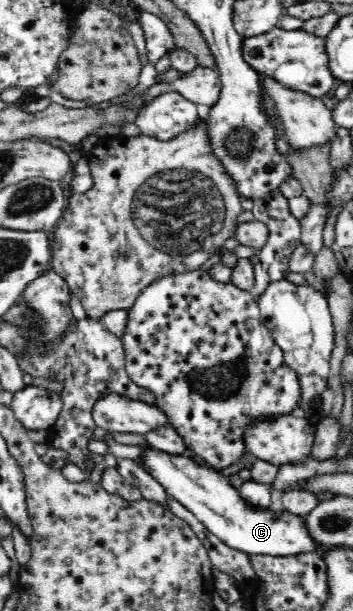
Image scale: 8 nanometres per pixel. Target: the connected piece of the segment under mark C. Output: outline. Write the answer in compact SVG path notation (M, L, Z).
M150 448L142 452L141 460L173 498L190 510L210 532L215 533L222 542L232 548L249 556L289 556L314 550L323 554L326 551L326 548L312 543L312 539L306 535L296 515L288 511L283 513L252 511L250 507L246 508L238 489L227 481L227 477L219 470L207 469L196 463L189 455L172 456Z

